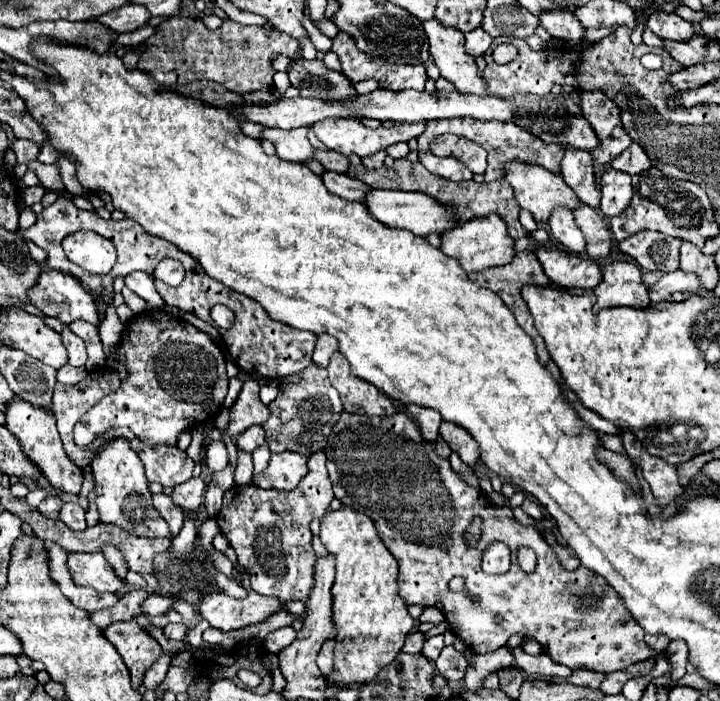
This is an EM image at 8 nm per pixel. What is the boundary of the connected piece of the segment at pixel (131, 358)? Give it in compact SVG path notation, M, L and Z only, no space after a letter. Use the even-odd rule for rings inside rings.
M138 316L124 326L120 344L126 350L128 376L114 394L104 396L74 426L74 440L80 448L116 426L130 428L152 446L176 444L182 430L190 430L218 414L228 390L226 360L206 332L178 318L158 322Z

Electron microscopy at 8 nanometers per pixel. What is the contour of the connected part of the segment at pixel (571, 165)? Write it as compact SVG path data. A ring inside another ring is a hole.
M568 148L560 162L560 174L584 204L596 210L600 208L600 188L594 178L594 164L590 152Z

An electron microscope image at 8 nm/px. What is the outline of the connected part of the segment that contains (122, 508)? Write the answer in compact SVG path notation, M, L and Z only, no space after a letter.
M126 438L108 440L100 446L92 460L92 476L94 476L94 492L96 506L100 512L100 522L116 524L134 536L166 536L170 538L168 524L152 506L152 492L148 488L148 478L144 472L144 464L130 448Z

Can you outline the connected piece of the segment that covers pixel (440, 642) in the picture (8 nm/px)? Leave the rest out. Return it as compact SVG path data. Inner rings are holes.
M440 634L440 636L432 636L430 640L426 640L426 642L424 642L422 654L424 654L430 662L434 662L442 648L444 648L444 636L442 636L442 634Z

